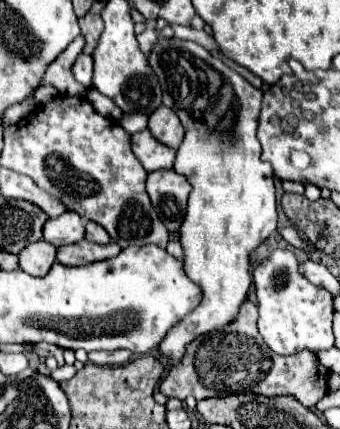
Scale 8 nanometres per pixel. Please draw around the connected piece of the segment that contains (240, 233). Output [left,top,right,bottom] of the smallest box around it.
[148,38,278,364]

